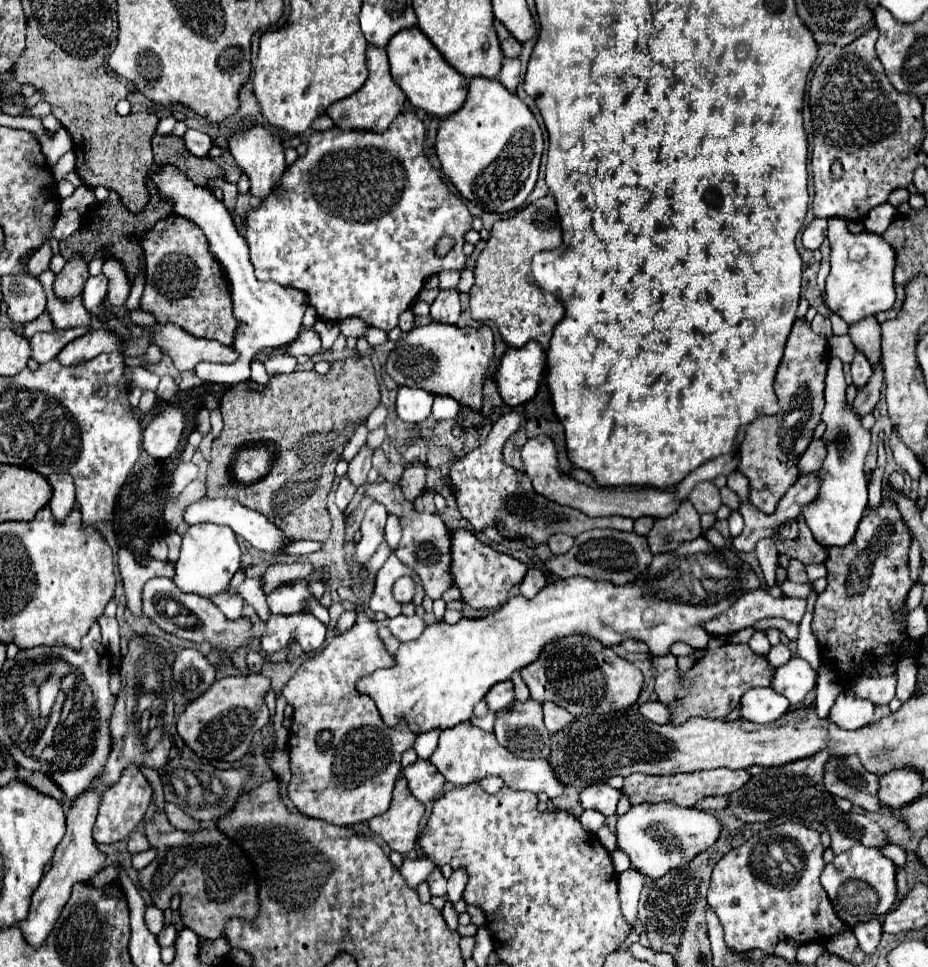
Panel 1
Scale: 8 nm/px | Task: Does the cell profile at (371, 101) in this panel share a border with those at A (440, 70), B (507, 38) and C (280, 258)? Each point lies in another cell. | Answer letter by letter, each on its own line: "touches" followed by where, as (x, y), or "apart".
A: touches (392, 76)
B: apart
C: touches (368, 129)

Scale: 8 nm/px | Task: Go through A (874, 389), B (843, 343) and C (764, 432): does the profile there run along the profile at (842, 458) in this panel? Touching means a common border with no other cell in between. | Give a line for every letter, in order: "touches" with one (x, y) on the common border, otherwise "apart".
A: touches (855, 413)
B: touches (840, 359)
C: touches (824, 388)

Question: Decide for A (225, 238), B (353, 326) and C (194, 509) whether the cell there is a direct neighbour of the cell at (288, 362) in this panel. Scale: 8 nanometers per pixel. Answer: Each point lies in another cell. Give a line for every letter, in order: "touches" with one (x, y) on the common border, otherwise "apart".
A: touches (269, 349)
B: apart
C: apart

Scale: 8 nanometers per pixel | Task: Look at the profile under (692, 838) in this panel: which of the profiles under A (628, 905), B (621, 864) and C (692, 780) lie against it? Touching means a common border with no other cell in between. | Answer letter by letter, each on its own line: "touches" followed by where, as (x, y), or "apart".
A: touches (639, 872)
B: touches (626, 855)
C: touches (663, 801)

